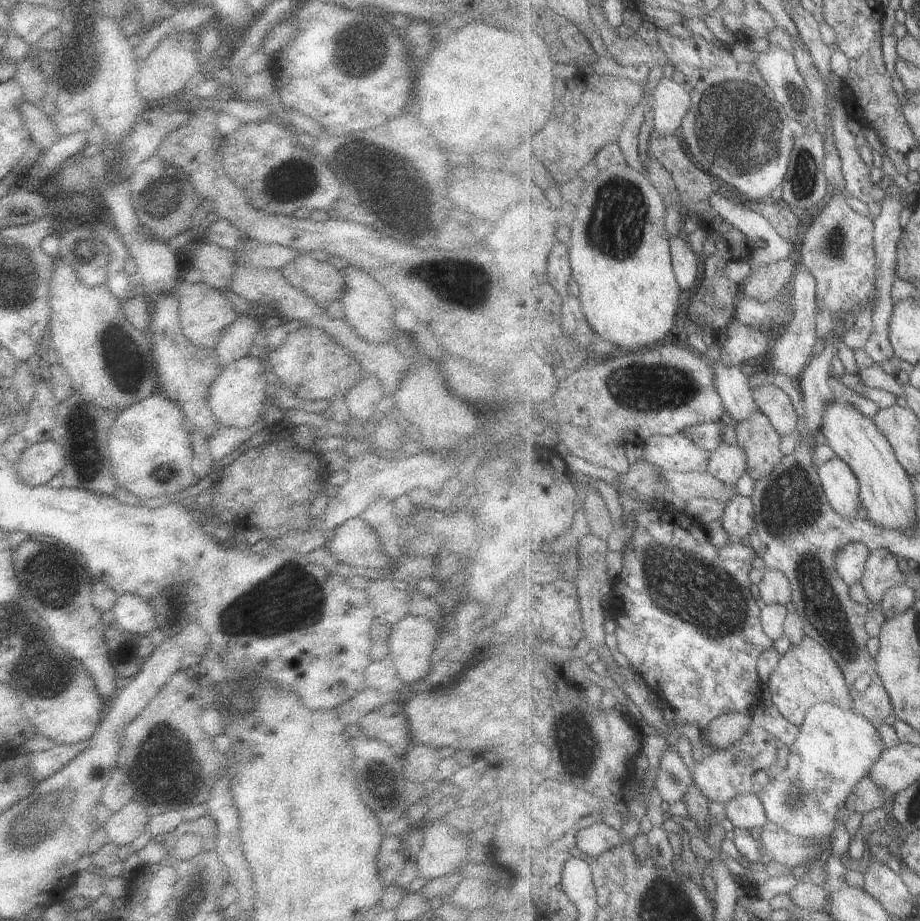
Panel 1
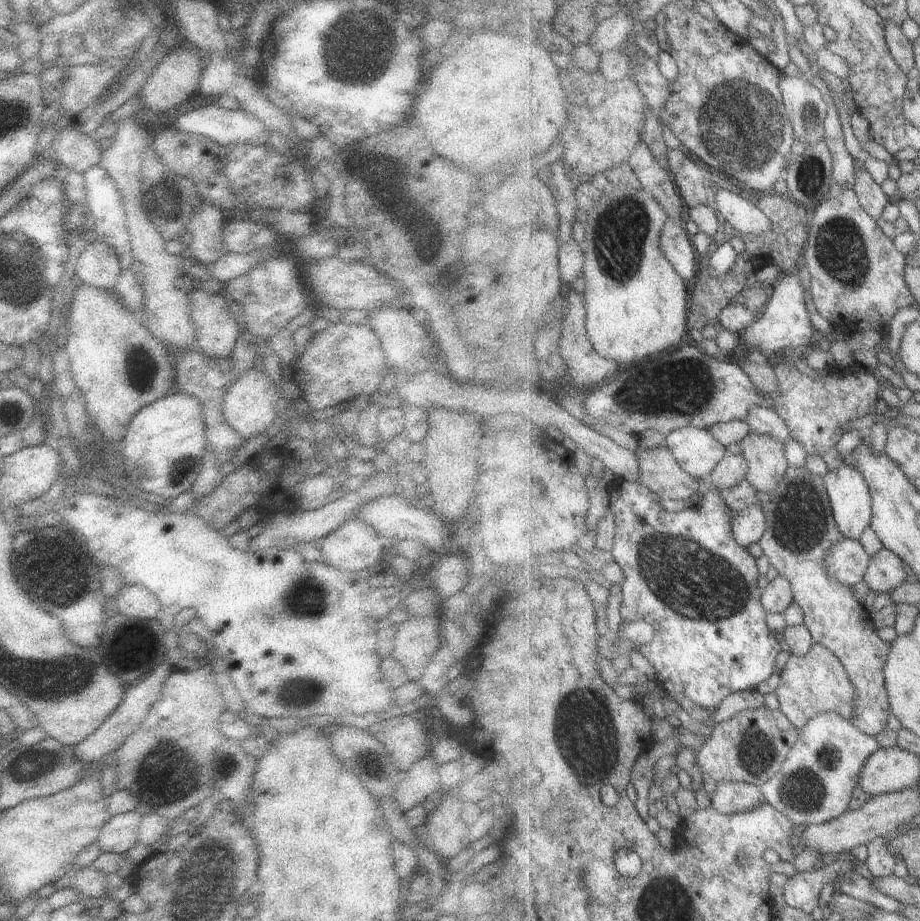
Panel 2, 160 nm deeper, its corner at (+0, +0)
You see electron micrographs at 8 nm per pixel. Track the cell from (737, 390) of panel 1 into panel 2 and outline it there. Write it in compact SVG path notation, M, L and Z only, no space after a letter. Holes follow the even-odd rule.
M765 406L753 408L744 421L751 426L752 432L771 434L775 440L781 440L783 445L789 438L792 438L785 420L777 412L765 408Z

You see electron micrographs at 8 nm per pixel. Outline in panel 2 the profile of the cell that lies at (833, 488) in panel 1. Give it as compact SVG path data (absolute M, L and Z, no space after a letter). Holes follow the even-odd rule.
M841 464L824 476L832 512L844 536L859 540L872 527L872 496L868 482L855 467Z

